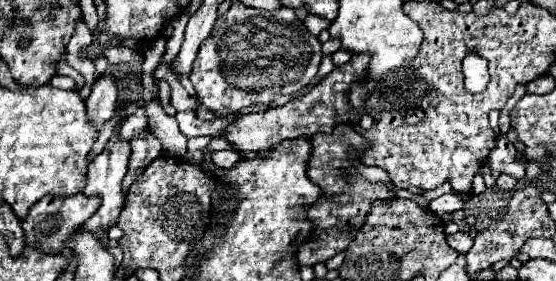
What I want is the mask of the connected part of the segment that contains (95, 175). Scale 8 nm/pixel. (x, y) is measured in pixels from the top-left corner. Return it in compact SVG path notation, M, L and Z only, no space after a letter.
M118 128L114 130L112 140L108 142L108 146L102 150L100 156L96 156L90 164L88 164L88 178L86 178L86 186L84 186L84 194L86 196L98 196L102 200L100 208L80 226L80 234L92 234L98 242L102 240L102 236L116 224L116 218L124 206L124 190L122 190L122 180L126 176L126 166L128 166L128 158L130 158L130 144L128 142L120 142L118 138Z

